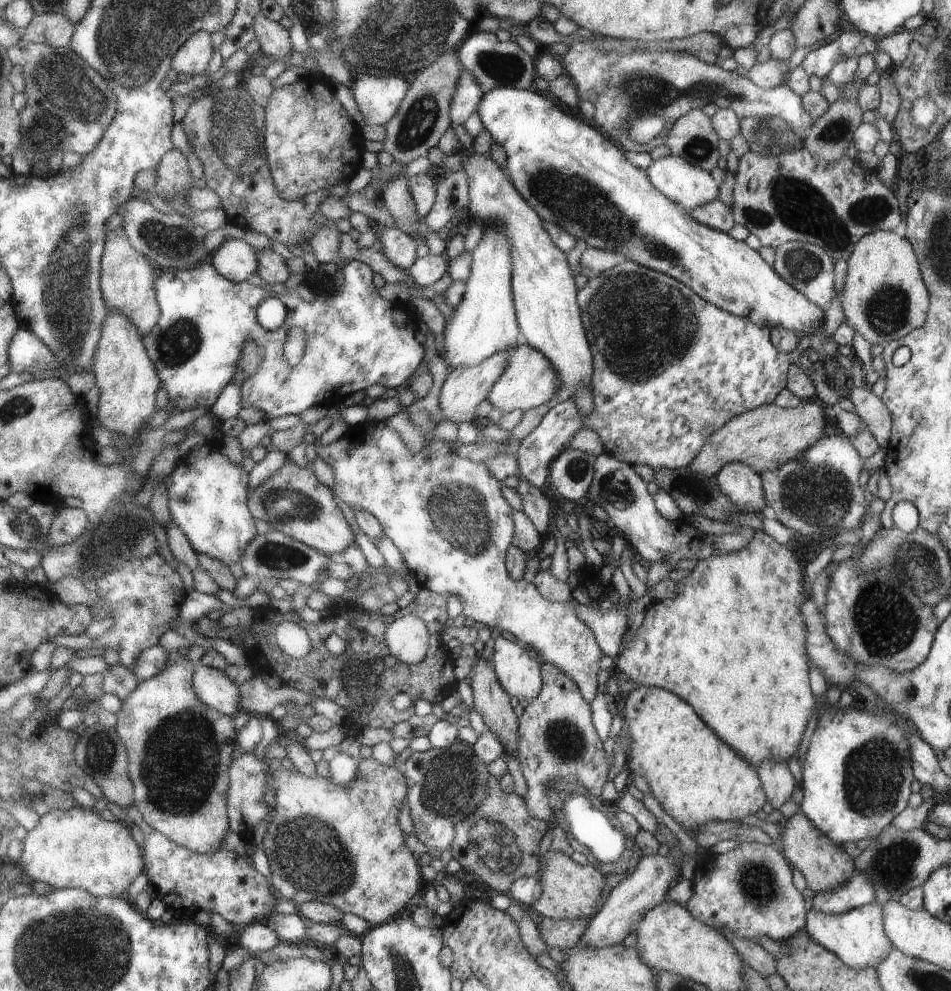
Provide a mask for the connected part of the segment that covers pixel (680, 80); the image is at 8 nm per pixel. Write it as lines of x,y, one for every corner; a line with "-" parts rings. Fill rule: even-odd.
583,32
585,41
572,41
566,54
560,57
564,68
564,74
570,76
574,84
580,101
588,100
594,104
596,114
591,118
591,122
598,124
598,130
624,151
650,153
654,148
665,144
670,128
686,114
694,109
702,109
708,104
716,104
718,108
731,109
740,119
742,118
780,118
784,120
792,132
804,140
814,124
816,118
812,118
802,104
802,96
796,94
788,85
780,85
771,89
762,89
756,83
749,80
746,76
739,76
736,71
724,71
720,66
706,64
701,61
696,54
686,52
636,52
621,55
610,50
609,54
601,53
600,49
593,44
592,34
-
640,114
656,114
658,118
664,118
664,132
660,132
656,138
652,138
647,144
638,144
628,138
628,124
634,122
636,116

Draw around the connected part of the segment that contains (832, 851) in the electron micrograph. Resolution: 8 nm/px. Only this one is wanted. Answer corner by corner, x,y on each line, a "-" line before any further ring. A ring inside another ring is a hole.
798,811
788,820
781,822
784,827
784,834
779,838
777,843
782,846
782,852
789,859
790,866
798,868
806,878
807,887
814,892
830,892
834,888
840,888
852,878
857,864
854,858
844,850
844,845
834,842
820,830
810,820
804,812

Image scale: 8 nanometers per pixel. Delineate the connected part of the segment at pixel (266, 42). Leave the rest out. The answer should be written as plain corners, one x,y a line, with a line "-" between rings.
258,12
254,18
254,32
261,51
277,62
287,62
295,52
292,50
289,32
279,22
266,18
262,12

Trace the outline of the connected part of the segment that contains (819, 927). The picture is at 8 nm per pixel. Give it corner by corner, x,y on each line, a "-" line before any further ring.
877,903
852,908
852,910
846,910
844,914
842,912
826,914
826,912
812,909
806,918
805,930
816,942
821,943
826,950
832,951
854,970
876,969
876,966
888,956
888,952
893,948
893,944
885,934
884,911

